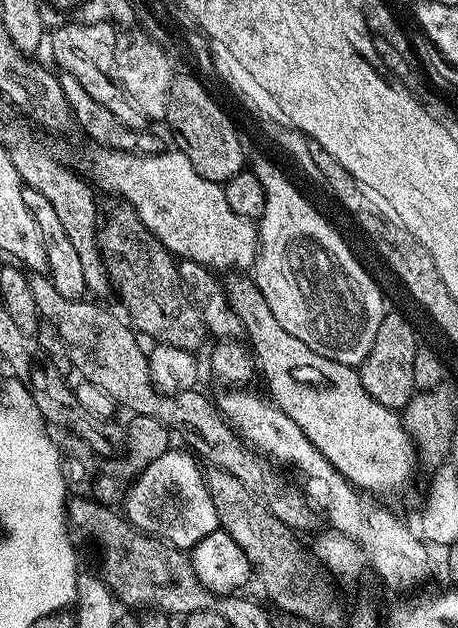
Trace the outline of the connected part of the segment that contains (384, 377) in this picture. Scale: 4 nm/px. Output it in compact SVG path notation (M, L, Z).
M389 311L385 314L378 326L378 338L374 338L370 354L358 368L362 386L366 386L366 394L387 408L406 409L417 391L414 386L414 354L417 347L415 330L398 313Z

